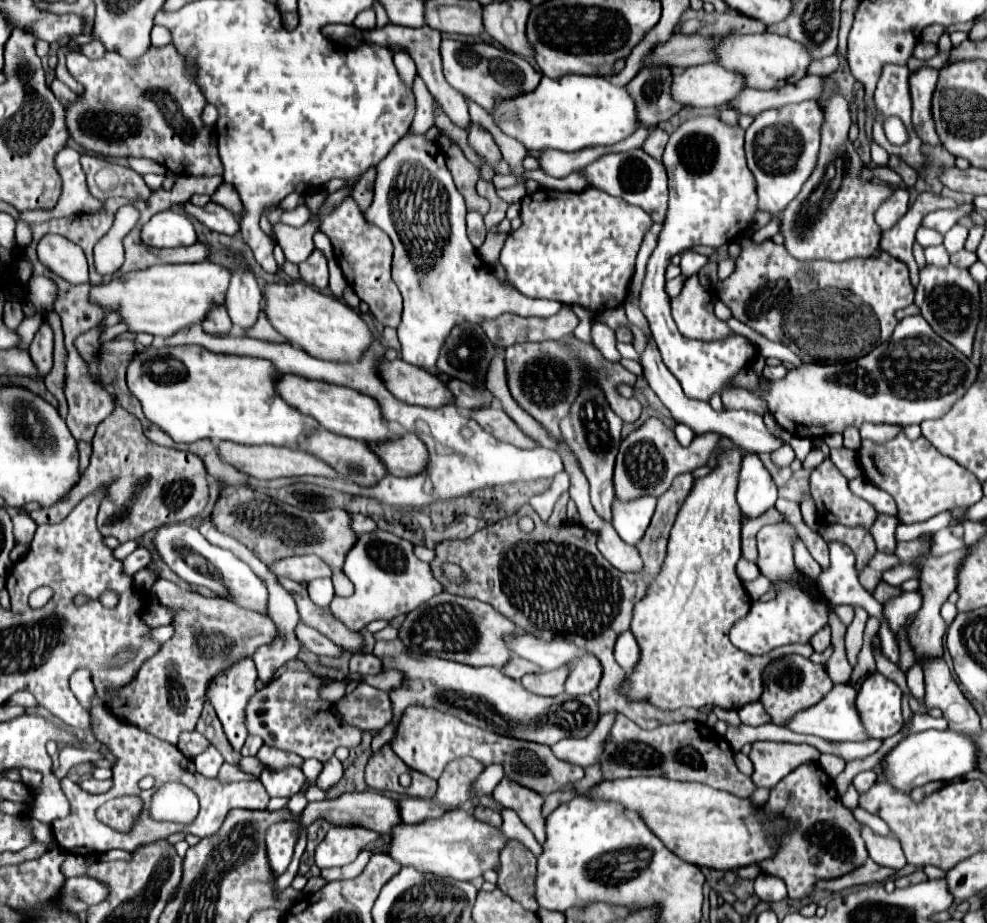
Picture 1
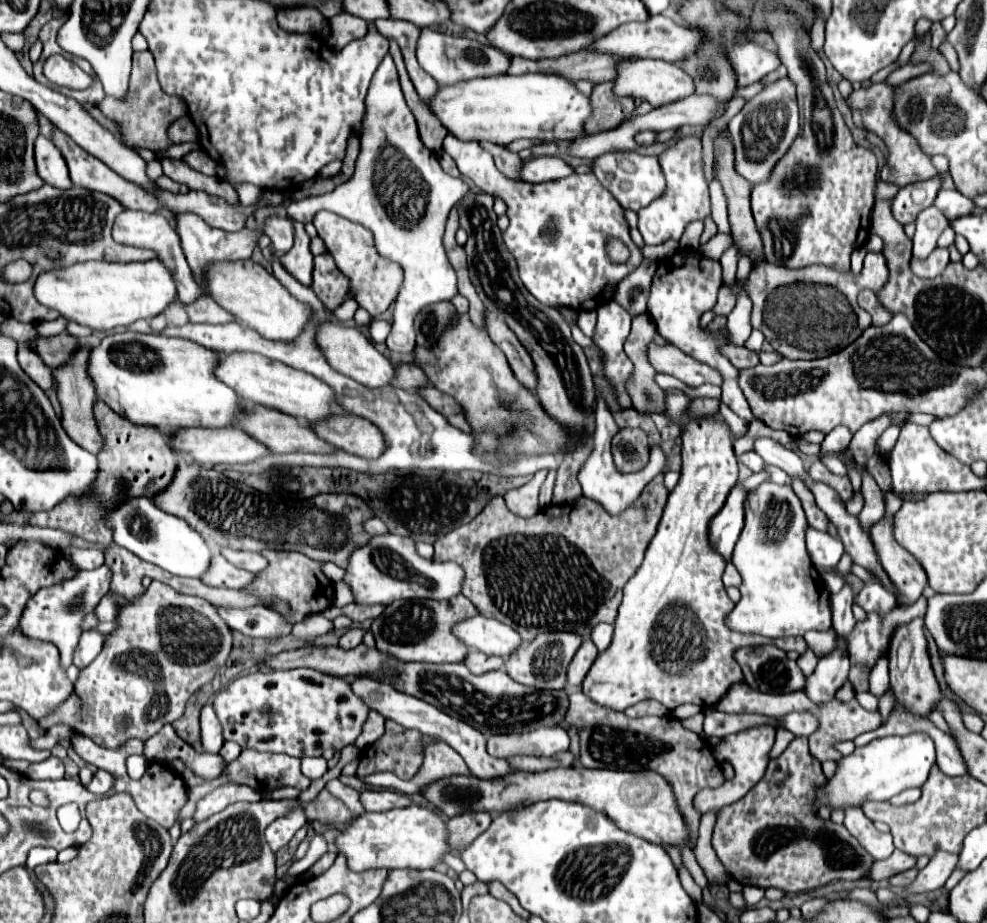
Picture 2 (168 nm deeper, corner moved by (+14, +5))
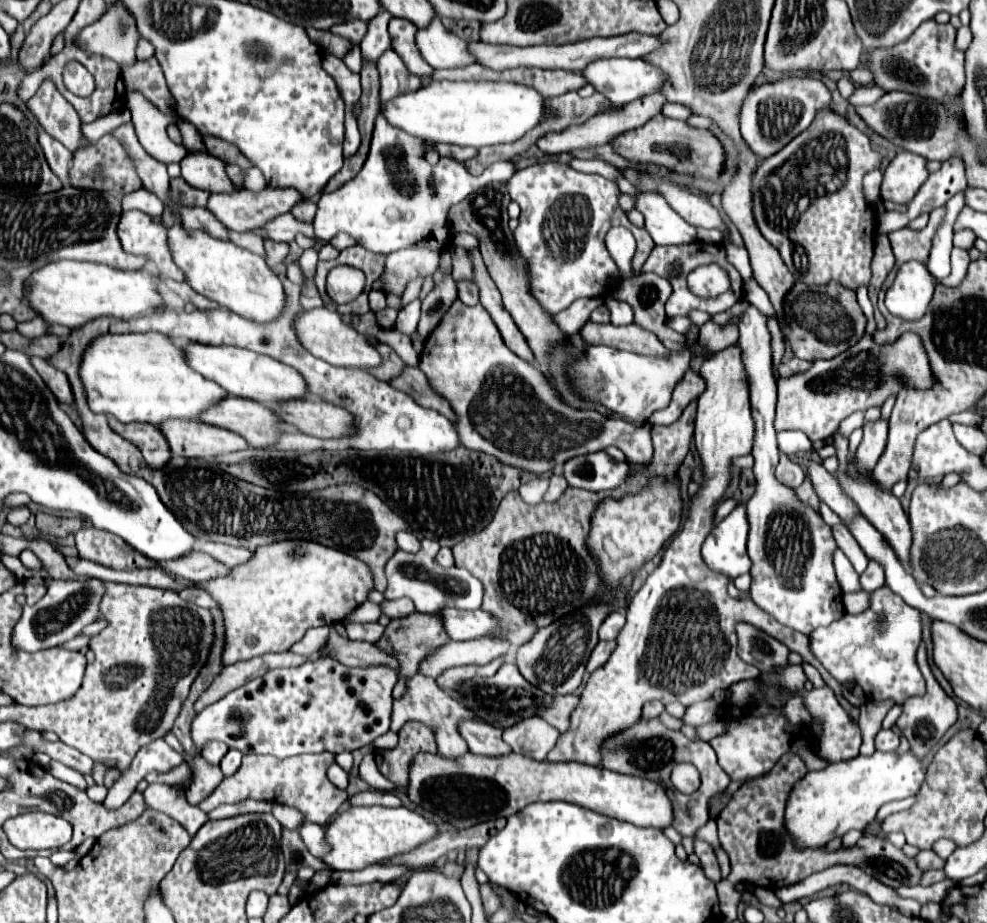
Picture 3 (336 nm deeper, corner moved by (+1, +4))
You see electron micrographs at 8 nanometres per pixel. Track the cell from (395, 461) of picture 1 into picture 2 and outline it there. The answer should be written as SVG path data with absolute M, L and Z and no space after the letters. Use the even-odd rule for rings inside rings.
M332 415L332 419L308 423L308 427L312 427L320 439L350 455L376 459L386 449L382 433L370 421L356 415Z

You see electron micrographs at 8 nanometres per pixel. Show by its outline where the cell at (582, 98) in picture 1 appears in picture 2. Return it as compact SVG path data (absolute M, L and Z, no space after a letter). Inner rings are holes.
M524 73L524 75L492 75L480 79L468 79L464 83L454 83L452 87L440 85L436 99L424 101L428 109L438 117L438 121L456 135L460 141L488 141L494 145L508 145L524 137L540 139L574 139L582 131L584 121L590 117L592 107L588 95L582 95L574 83L544 73Z

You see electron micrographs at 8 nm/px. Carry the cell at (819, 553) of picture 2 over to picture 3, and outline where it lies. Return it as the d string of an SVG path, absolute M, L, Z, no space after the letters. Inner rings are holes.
M841 548L835 550L835 554L833 554L833 564L835 564L837 580L839 580L843 592L855 592L855 590L861 590L861 586L859 586L859 574L855 572L855 568L851 566L849 558L843 554Z

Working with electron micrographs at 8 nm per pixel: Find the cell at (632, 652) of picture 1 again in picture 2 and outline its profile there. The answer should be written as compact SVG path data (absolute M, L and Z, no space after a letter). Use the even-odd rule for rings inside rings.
M600 623L596 629L592 629L592 635L590 639L594 641L594 645L598 647L598 651L604 651L610 641L612 641L612 633L614 633L614 627L608 625L608 623Z

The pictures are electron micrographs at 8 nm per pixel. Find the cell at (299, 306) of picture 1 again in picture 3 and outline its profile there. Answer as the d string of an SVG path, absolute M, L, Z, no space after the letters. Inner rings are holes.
M181 224L169 228L169 246L175 264L187 276L187 284L223 308L259 324L277 320L285 310L287 296L283 284L261 256L243 250L233 242L213 240L213 236L205 236L205 232L187 234Z

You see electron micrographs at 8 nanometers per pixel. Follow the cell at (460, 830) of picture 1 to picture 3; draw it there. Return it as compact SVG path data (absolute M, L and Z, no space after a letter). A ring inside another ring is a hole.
M353 806L341 816L337 816L337 820L325 828L325 840L331 844L331 852L323 860L333 870L355 872L355 870L369 868L373 864L383 864L385 860L391 860L399 854L409 854L421 844L437 836L439 836L439 828L433 820L405 806L401 808L381 808L381 806L357 808Z

